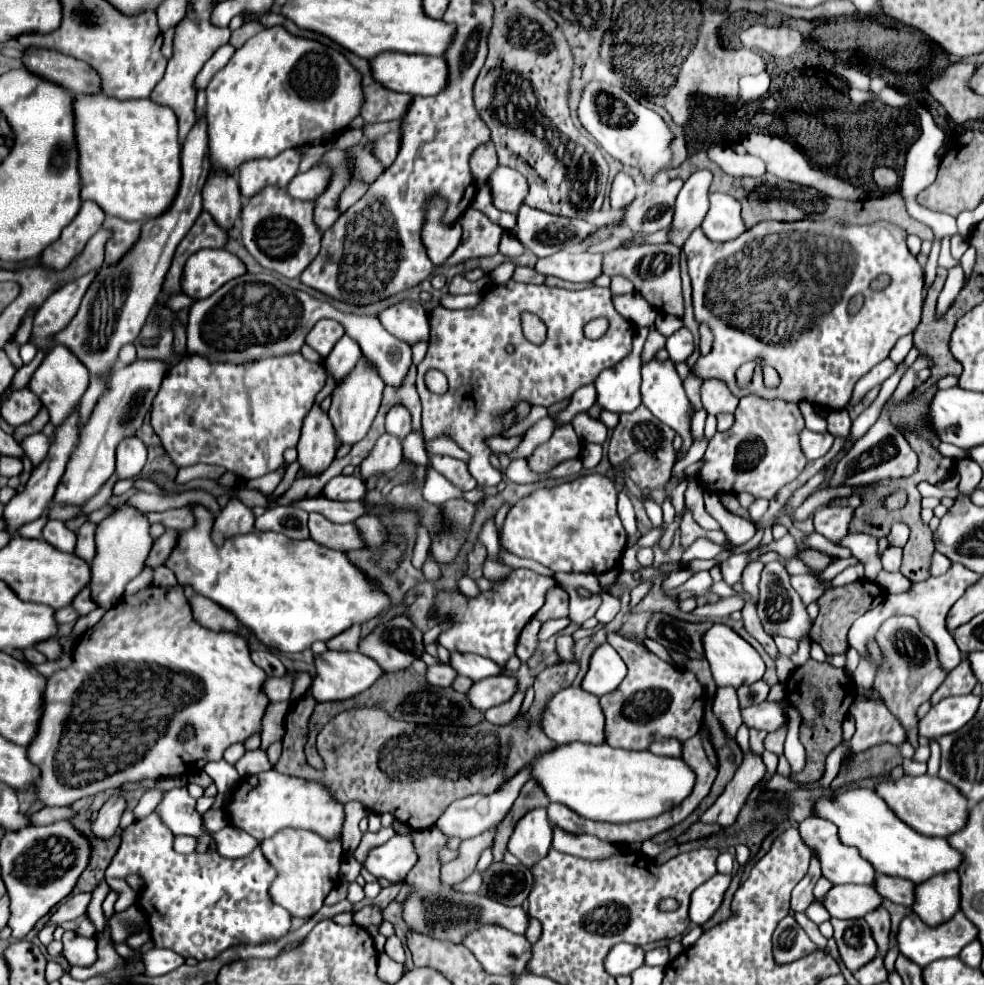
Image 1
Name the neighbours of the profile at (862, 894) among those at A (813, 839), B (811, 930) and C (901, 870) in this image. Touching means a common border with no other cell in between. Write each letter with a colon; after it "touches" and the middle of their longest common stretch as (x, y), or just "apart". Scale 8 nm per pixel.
A: touches (854, 883)
B: apart
C: apart

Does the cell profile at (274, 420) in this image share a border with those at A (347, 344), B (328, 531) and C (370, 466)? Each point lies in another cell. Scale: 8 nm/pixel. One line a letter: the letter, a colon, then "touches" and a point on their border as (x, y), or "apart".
A: touches (323, 369)
B: apart
C: apart

